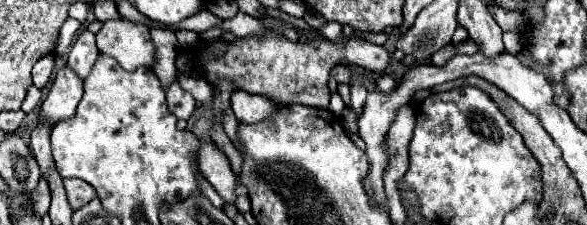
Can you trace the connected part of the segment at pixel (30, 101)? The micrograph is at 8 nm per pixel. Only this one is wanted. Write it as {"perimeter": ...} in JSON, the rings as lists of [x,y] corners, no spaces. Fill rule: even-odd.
{"perimeter":[[[31,85],[29,87],[29,91],[27,91],[27,95],[25,95],[25,101],[23,101],[23,105],[21,105],[21,109],[25,111],[25,113],[29,113],[29,111],[33,111],[35,107],[37,107],[37,103],[39,103],[39,99],[41,99],[41,91],[35,87],[35,85]]]}

